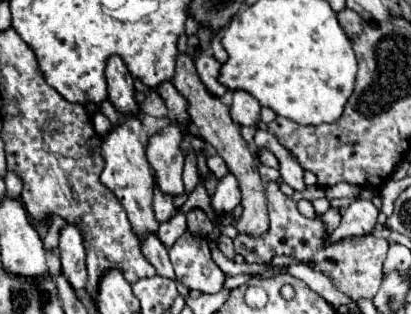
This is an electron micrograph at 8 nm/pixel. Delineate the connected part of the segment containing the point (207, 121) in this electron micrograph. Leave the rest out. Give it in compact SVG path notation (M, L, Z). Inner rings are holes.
M180 54L178 56L178 62L176 62L176 74L172 78L172 84L176 86L176 90L190 102L190 108L188 108L188 114L192 118L192 126L194 130L202 136L202 140L206 144L210 144L226 162L228 170L238 178L240 182L240 190L242 190L242 216L238 218L236 222L236 230L238 234L246 234L246 236L252 236L252 238L258 238L262 234L268 232L268 208L266 208L266 186L262 184L260 180L260 174L258 174L258 166L256 166L256 160L254 160L254 154L250 152L248 144L244 142L244 138L240 136L240 128L232 122L230 118L230 112L228 112L228 106L224 106L216 96L212 96L206 86L200 82L198 74L196 74L196 66L194 66L194 60L186 54Z

